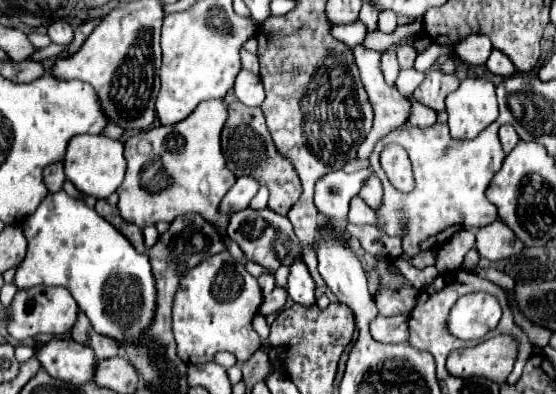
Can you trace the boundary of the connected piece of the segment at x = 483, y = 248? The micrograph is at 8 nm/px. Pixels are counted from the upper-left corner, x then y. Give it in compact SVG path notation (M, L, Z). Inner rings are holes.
M495 220L477 230L475 248L481 258L501 260L501 258L519 254L523 244L521 244L521 240L517 240L515 232L507 224L503 224L501 220Z

